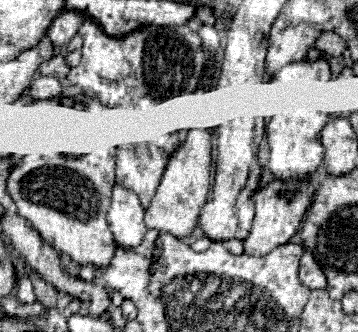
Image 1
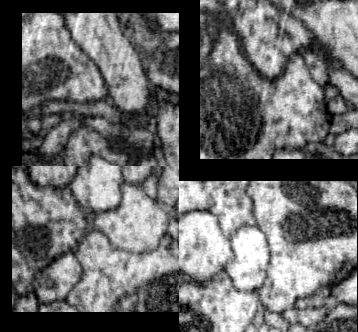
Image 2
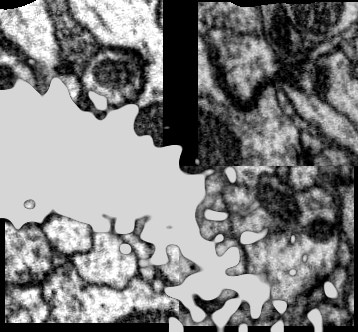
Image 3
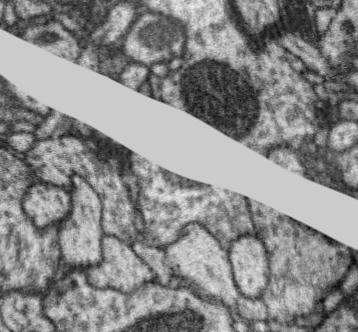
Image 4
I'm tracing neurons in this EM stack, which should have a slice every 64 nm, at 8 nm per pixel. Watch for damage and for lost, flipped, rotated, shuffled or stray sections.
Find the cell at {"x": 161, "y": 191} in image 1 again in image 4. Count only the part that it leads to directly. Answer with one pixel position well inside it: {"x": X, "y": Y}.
{"x": 195, "y": 254}

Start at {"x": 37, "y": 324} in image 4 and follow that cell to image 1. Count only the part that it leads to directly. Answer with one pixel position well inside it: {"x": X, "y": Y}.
{"x": 311, "y": 277}

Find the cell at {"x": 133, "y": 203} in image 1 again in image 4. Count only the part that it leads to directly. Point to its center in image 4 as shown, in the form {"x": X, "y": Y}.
{"x": 248, "y": 258}

